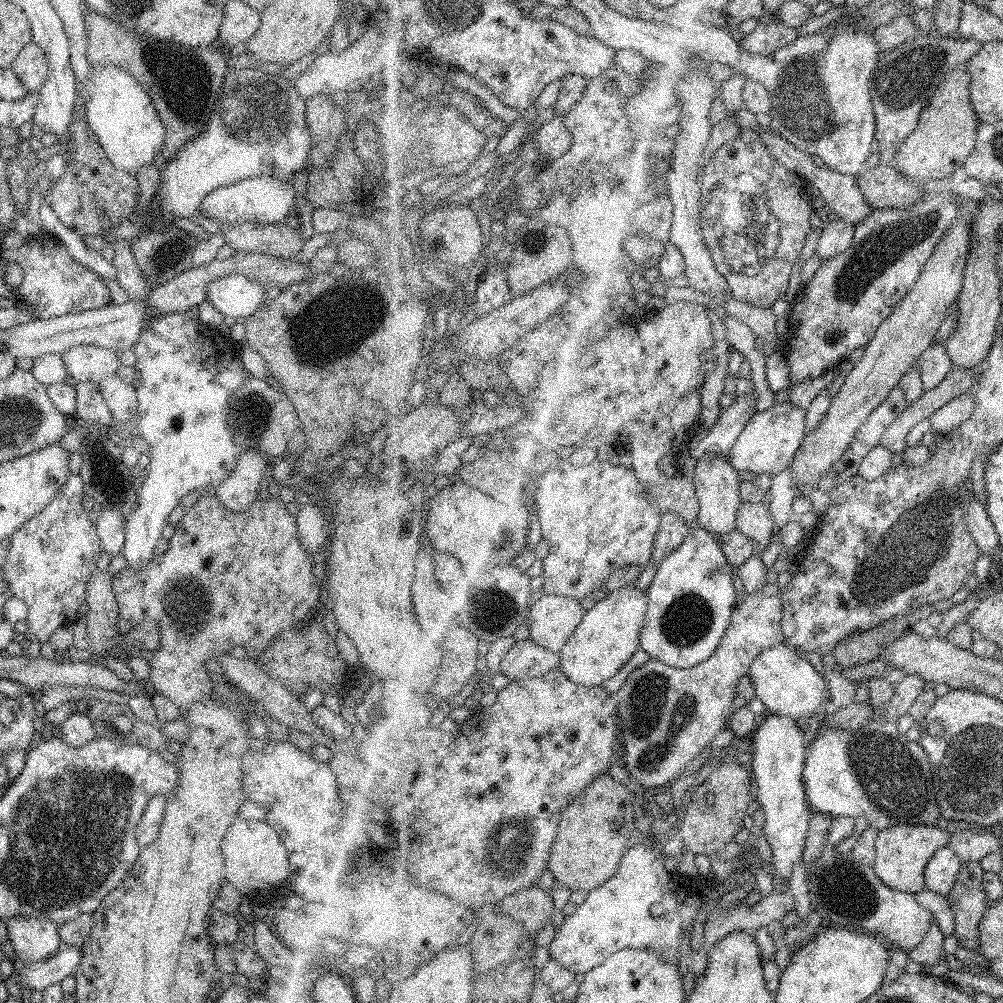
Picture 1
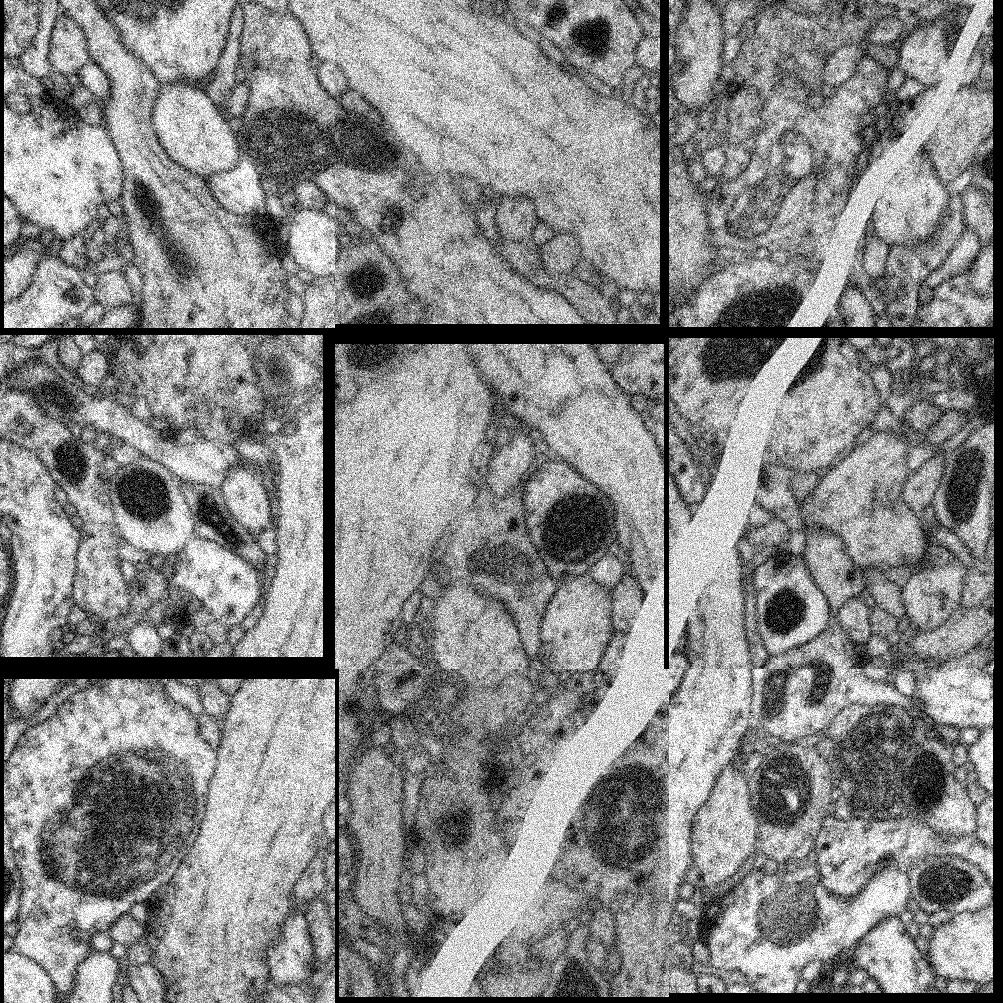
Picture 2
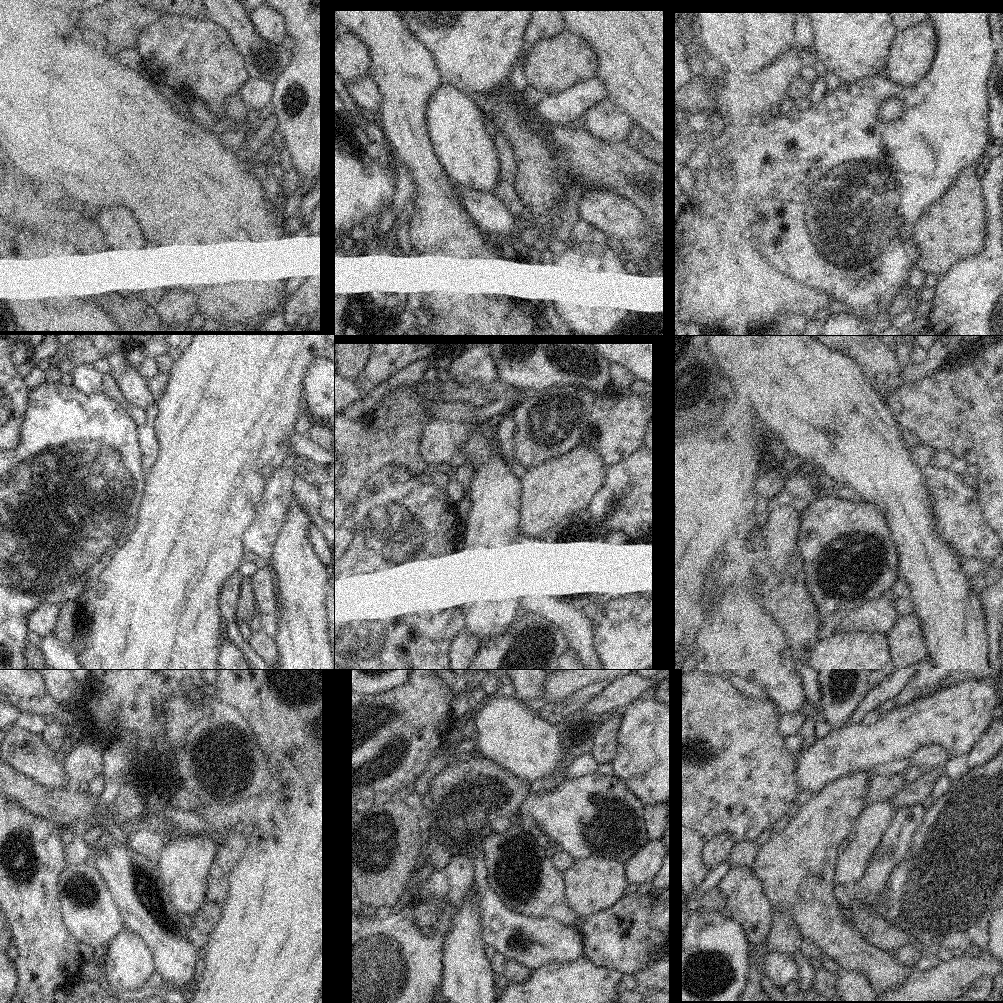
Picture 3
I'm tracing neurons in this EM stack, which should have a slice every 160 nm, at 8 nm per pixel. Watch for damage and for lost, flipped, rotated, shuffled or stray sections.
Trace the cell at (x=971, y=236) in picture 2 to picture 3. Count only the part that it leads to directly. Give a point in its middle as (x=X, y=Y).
(x=904, y=673)

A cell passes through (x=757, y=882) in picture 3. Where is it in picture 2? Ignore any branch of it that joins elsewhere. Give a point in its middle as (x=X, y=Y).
(x=833, y=569)

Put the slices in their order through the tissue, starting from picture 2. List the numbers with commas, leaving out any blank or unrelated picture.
2, 3, 1

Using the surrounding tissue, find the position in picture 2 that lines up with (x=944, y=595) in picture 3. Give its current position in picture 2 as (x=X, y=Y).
(x=657, y=551)

